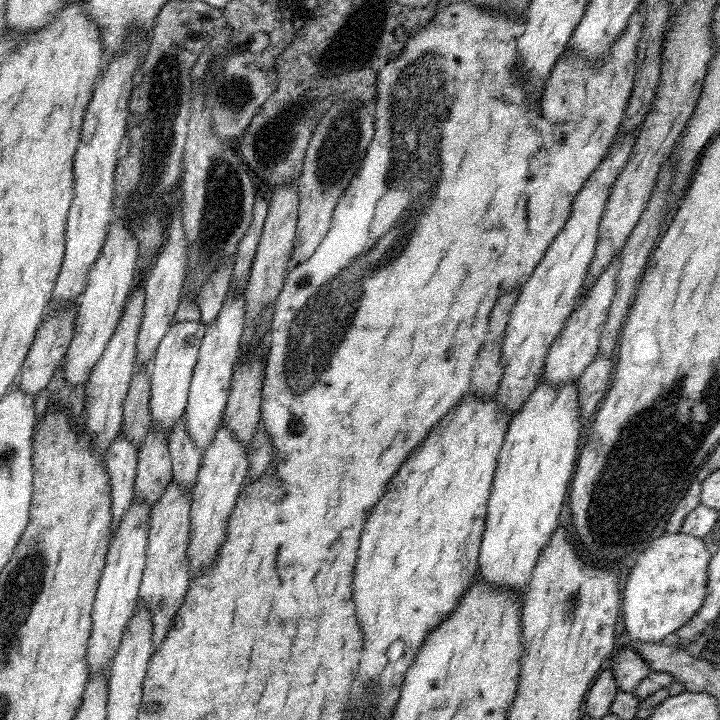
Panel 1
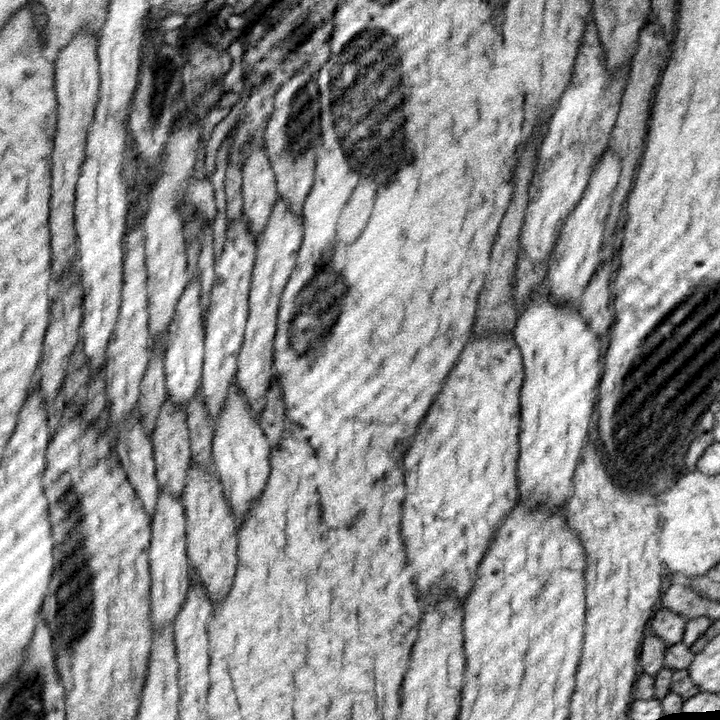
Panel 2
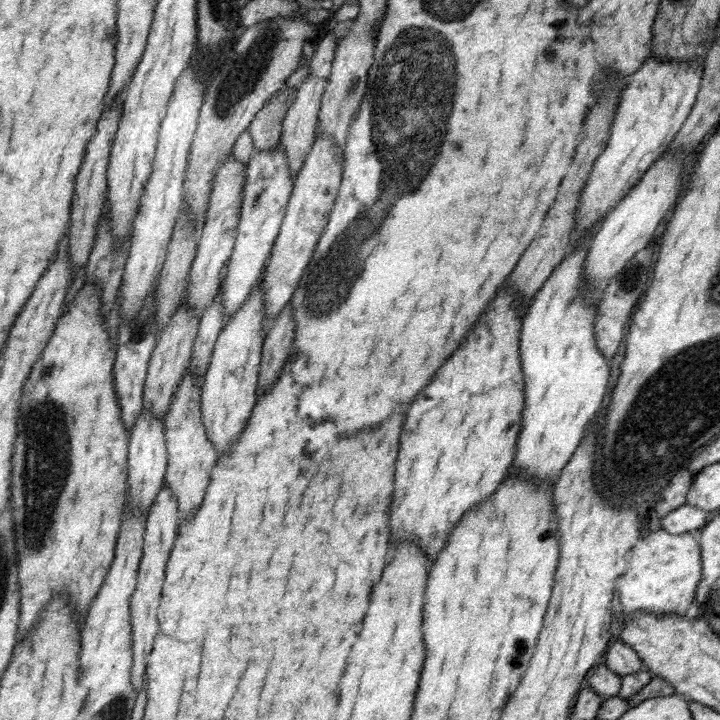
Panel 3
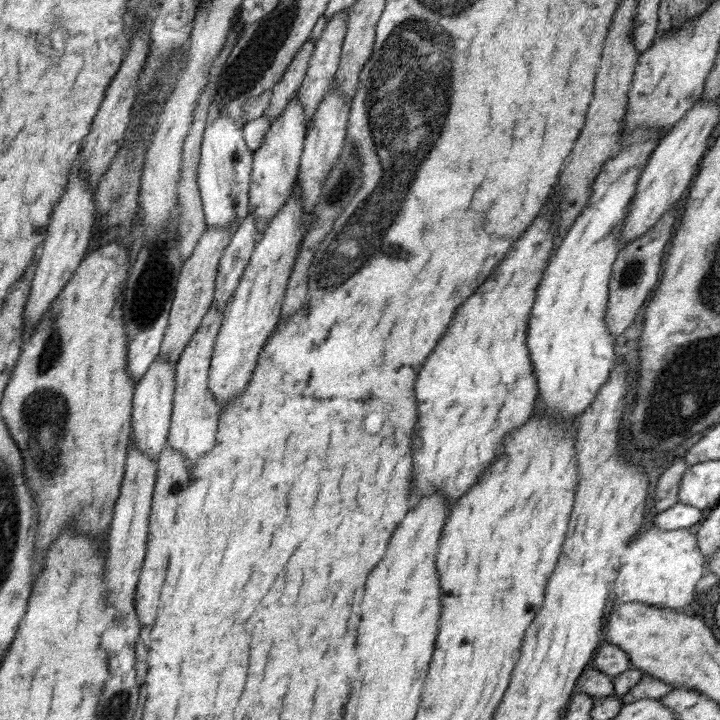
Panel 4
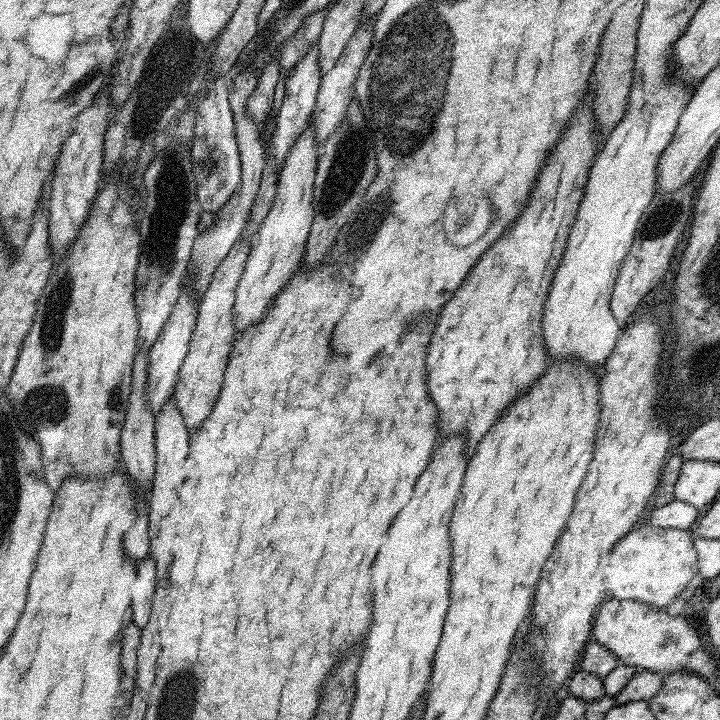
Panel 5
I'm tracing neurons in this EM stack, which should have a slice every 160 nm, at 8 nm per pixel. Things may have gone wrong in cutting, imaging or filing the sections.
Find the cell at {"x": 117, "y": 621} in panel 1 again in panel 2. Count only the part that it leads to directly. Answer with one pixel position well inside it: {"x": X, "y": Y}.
{"x": 169, "y": 557}

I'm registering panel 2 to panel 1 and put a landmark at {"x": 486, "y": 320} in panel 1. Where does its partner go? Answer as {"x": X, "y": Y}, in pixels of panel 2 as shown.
{"x": 477, "y": 298}

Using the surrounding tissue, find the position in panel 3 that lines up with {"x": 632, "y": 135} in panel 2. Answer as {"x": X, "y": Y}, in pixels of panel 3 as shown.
{"x": 668, "y": 188}

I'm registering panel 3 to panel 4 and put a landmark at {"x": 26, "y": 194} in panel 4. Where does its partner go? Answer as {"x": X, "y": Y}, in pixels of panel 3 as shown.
{"x": 26, "y": 194}

